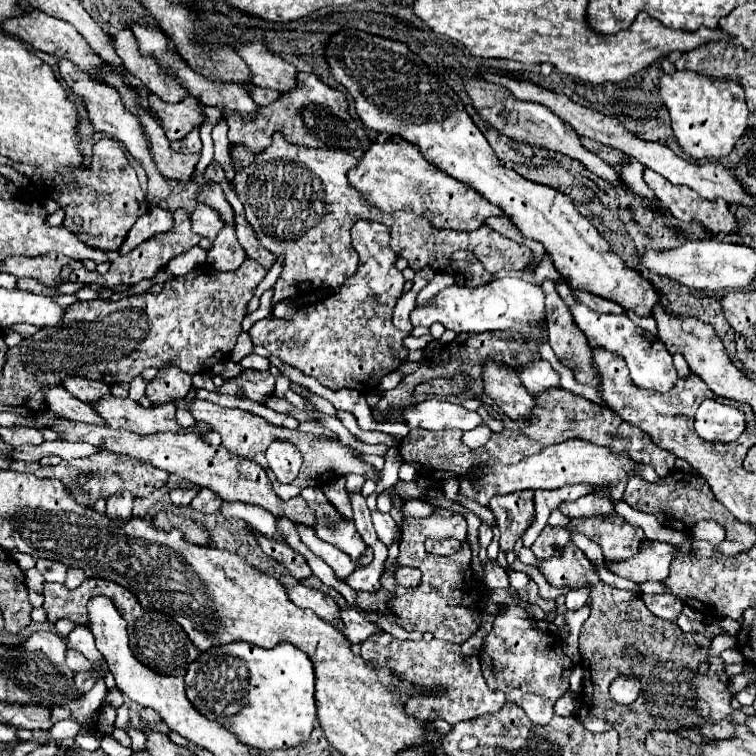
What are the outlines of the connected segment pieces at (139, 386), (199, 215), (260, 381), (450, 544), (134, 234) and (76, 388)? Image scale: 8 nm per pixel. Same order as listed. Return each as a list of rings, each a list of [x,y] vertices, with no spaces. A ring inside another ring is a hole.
[[[141,376],[133,378],[131,388],[129,388],[129,398],[133,398],[135,402],[139,402],[139,400],[145,396],[145,384],[147,384],[147,382],[145,382]]]
[[[197,204],[197,208],[191,214],[191,230],[193,232],[213,240],[221,226],[223,226],[223,222],[221,222],[221,218],[219,218],[219,214],[215,210],[211,210],[205,204]]]
[[[243,370],[241,376],[227,378],[223,382],[223,386],[217,388],[217,392],[235,394],[241,388],[243,388],[243,398],[249,398],[249,400],[255,400],[255,402],[263,404],[269,398],[269,394],[273,394],[273,390],[275,390],[275,378],[269,376],[267,372]]]
[[[427,538],[425,540],[425,548],[431,554],[449,556],[449,554],[455,554],[459,550],[459,540],[455,540],[455,538],[445,538],[445,540],[431,540],[431,538]]]
[[[151,208],[147,214],[143,214],[135,224],[133,228],[129,230],[129,236],[125,238],[125,242],[121,244],[121,250],[119,254],[127,254],[131,252],[135,246],[139,246],[143,240],[155,236],[157,232],[163,232],[163,230],[171,230],[173,226],[173,218],[171,218],[171,210],[165,210],[165,208]]]
[[[73,376],[73,378],[65,378],[63,386],[79,400],[83,402],[93,402],[105,394],[109,394],[109,386],[105,382],[97,382],[97,380],[87,380],[81,376]]]

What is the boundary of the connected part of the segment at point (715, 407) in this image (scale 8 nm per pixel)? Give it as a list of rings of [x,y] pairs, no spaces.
[[[705,399],[695,414],[694,428],[703,440],[733,442],[745,431],[745,419],[745,412],[713,399]]]

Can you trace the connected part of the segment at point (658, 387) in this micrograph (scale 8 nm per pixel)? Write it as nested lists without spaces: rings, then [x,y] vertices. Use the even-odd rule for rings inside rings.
[[[575,304],[569,310],[573,314],[575,324],[585,332],[589,346],[601,346],[601,348],[607,348],[625,358],[635,386],[655,390],[655,392],[669,392],[675,386],[677,370],[673,366],[671,354],[665,350],[665,344],[659,338],[655,338],[649,332],[641,332],[625,314],[619,314],[619,316],[617,314],[597,314],[583,304]]]

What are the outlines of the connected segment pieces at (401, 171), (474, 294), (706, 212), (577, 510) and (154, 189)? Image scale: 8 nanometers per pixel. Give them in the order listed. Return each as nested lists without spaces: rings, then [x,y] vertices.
[[[401,140],[401,142],[371,142],[369,150],[359,158],[357,166],[349,170],[347,180],[351,186],[365,198],[365,202],[385,214],[393,214],[397,210],[407,210],[421,214],[427,218],[437,230],[475,230],[483,226],[485,218],[501,216],[503,212],[487,202],[479,192],[469,188],[467,184],[451,178],[449,174],[437,170],[429,164],[417,146]]]
[[[501,278],[493,280],[479,288],[469,286],[449,286],[433,296],[427,304],[415,306],[411,310],[411,324],[413,326],[431,326],[441,322],[447,330],[459,332],[495,332],[495,330],[511,330],[519,332],[521,336],[535,340],[539,338],[539,328],[535,324],[545,318],[545,294],[541,286],[529,284],[521,278]]]
[[[649,168],[643,170],[643,178],[647,186],[655,192],[655,196],[663,202],[663,206],[671,210],[673,216],[681,220],[697,220],[715,234],[737,232],[737,220],[729,212],[727,202],[701,200],[699,194],[693,194],[693,190],[685,186],[673,186],[671,182],[667,182],[667,178]]]
[[[587,494],[575,502],[569,502],[569,510],[561,510],[561,512],[567,518],[579,518],[579,516],[593,516],[593,514],[611,514],[613,506],[609,504],[609,498]]]
[[[57,58],[57,64],[59,64],[61,78],[69,84],[69,88],[73,90],[73,94],[85,102],[85,108],[87,108],[87,112],[89,112],[89,120],[91,120],[93,128],[95,128],[97,132],[107,132],[109,136],[117,138],[119,142],[125,144],[125,148],[127,148],[137,160],[141,160],[141,164],[145,166],[145,170],[147,170],[147,174],[149,174],[149,194],[147,194],[147,198],[149,198],[149,200],[155,200],[155,202],[163,202],[163,200],[167,198],[167,194],[169,194],[167,182],[165,182],[165,178],[157,172],[157,168],[155,168],[155,164],[153,164],[153,158],[149,156],[149,150],[147,150],[147,148],[149,148],[149,142],[145,140],[137,118],[123,108],[123,102],[121,102],[117,90],[111,88],[111,86],[105,84],[105,82],[93,82],[93,78],[85,78],[85,74],[81,74],[81,72],[77,70],[77,66],[73,66],[71,62],[65,62],[65,58]]]

